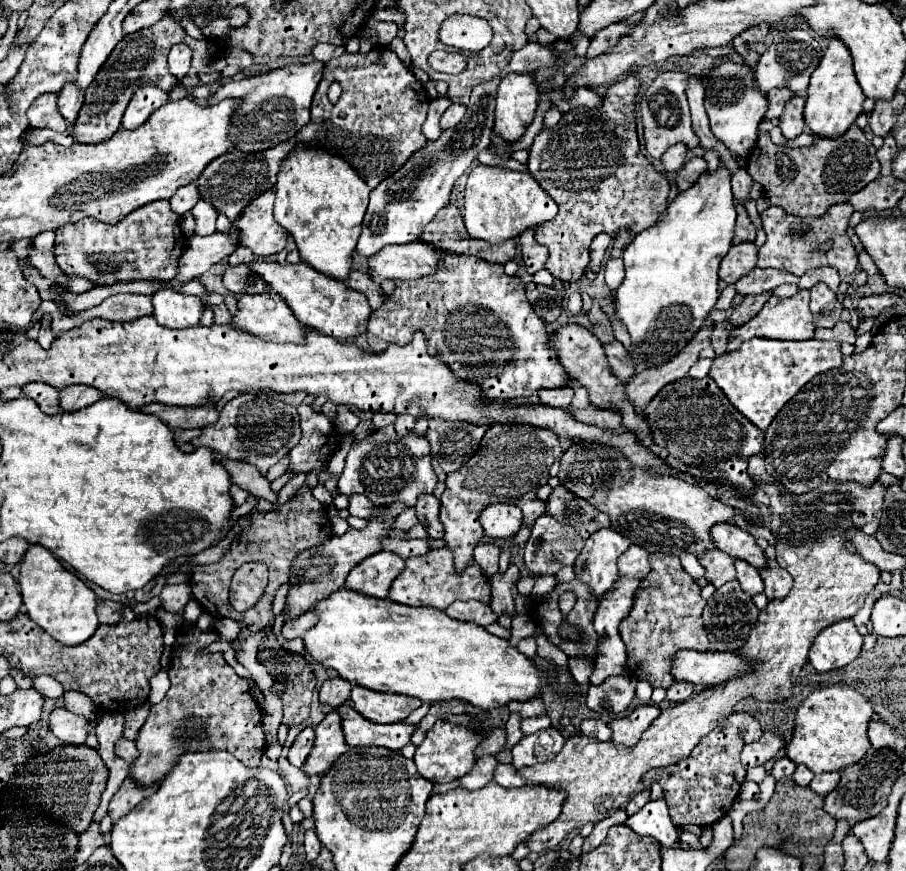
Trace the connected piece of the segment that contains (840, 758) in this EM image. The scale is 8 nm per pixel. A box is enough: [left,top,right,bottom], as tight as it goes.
[786,684,872,772]

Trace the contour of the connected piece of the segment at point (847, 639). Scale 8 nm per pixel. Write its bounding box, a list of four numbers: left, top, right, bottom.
[808,620,862,672]

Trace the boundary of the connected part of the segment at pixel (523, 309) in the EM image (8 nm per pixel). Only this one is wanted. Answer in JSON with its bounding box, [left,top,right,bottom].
[368,254,568,400]

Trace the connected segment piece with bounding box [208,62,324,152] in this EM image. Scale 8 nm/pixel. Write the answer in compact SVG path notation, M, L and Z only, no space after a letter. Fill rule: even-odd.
M322 62L288 64L258 76L238 80L238 82L226 82L208 100L208 104L216 104L224 98L242 98L244 102L238 106L238 112L232 120L232 130L230 130L230 136L234 136L234 146L244 152L266 150L280 142L286 142L304 124L310 122L310 104L312 104L316 86L322 80L322 72L324 72ZM278 98L288 98L288 100L278 100Z

